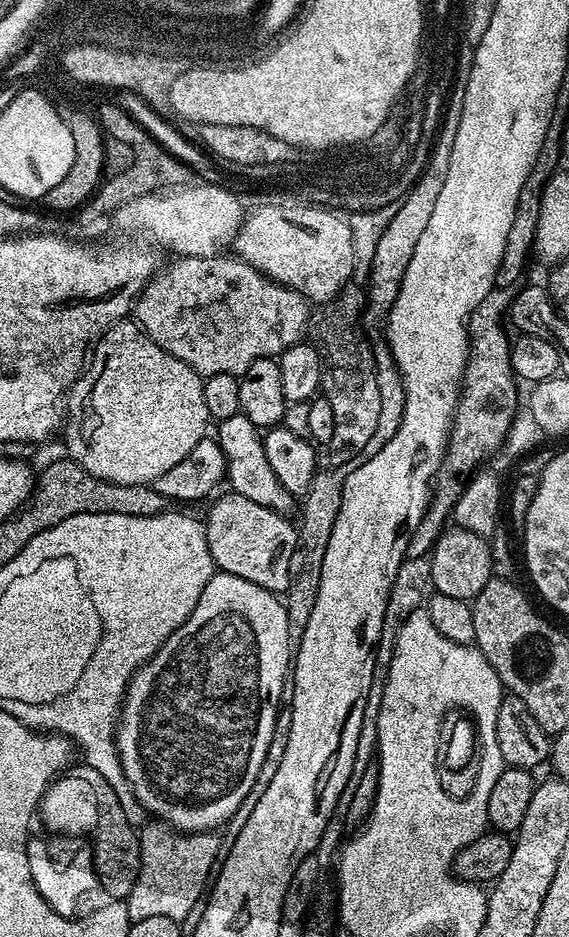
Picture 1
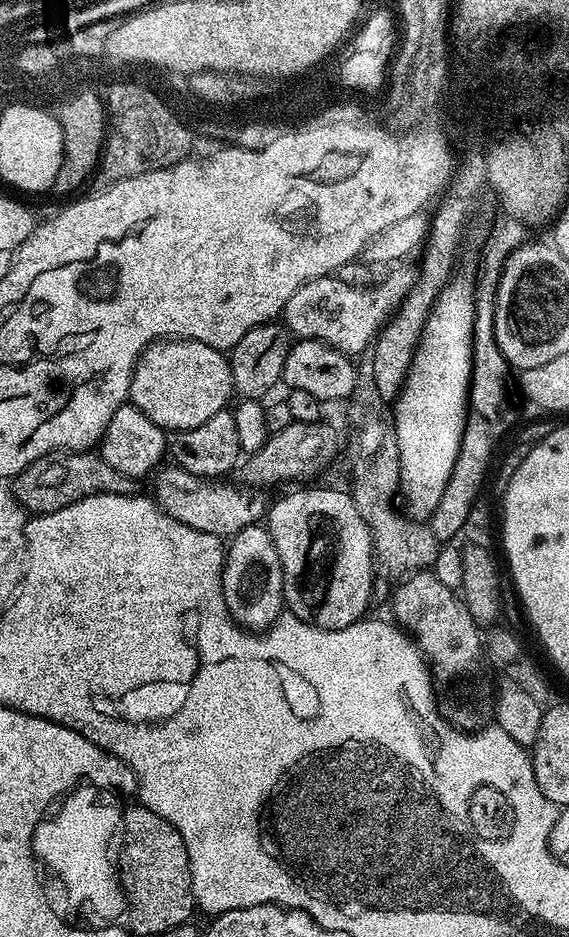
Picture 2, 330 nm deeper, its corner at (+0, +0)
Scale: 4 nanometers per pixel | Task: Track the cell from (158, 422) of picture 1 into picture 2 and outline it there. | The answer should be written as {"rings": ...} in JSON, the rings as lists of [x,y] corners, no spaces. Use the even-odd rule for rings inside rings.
{"rings":[[[168,338],[149,344],[136,361],[128,391],[128,400],[142,410],[150,422],[173,433],[210,422],[214,414],[229,407],[228,399],[233,399],[233,396],[229,357],[219,348],[183,338]]]}

